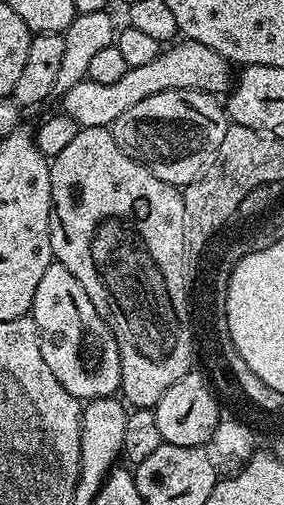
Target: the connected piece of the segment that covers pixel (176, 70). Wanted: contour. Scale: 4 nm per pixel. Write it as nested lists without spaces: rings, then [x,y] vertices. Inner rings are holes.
[[[182,38],[163,47],[158,56],[152,58],[152,62],[146,63],[145,66],[129,68],[116,82],[92,82],[89,78],[81,80],[61,97],[61,111],[71,116],[78,123],[79,129],[110,128],[116,122],[116,118],[124,114],[124,110],[132,110],[136,102],[144,102],[144,98],[152,98],[152,94],[160,94],[164,90],[229,93],[232,87],[230,71],[230,61],[224,59],[216,50],[212,50],[212,46],[204,46],[195,40]]]

